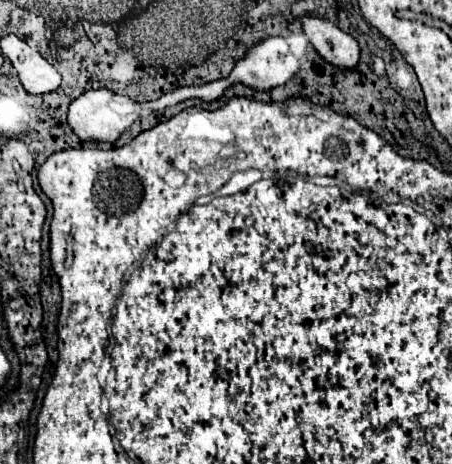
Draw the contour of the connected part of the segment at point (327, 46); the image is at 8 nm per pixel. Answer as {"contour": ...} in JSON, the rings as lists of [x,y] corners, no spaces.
{"contour":[[[303,16],[303,32],[313,48],[337,68],[355,68],[359,62],[359,44],[333,22],[317,16]]]}

